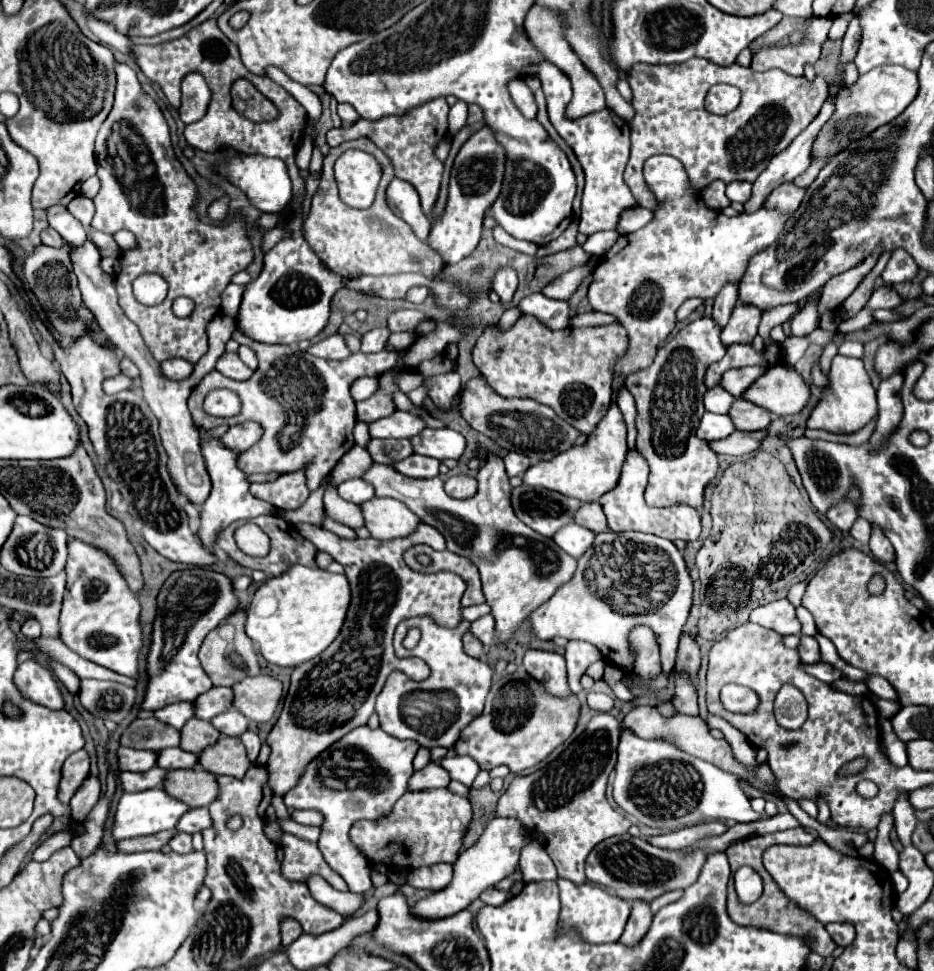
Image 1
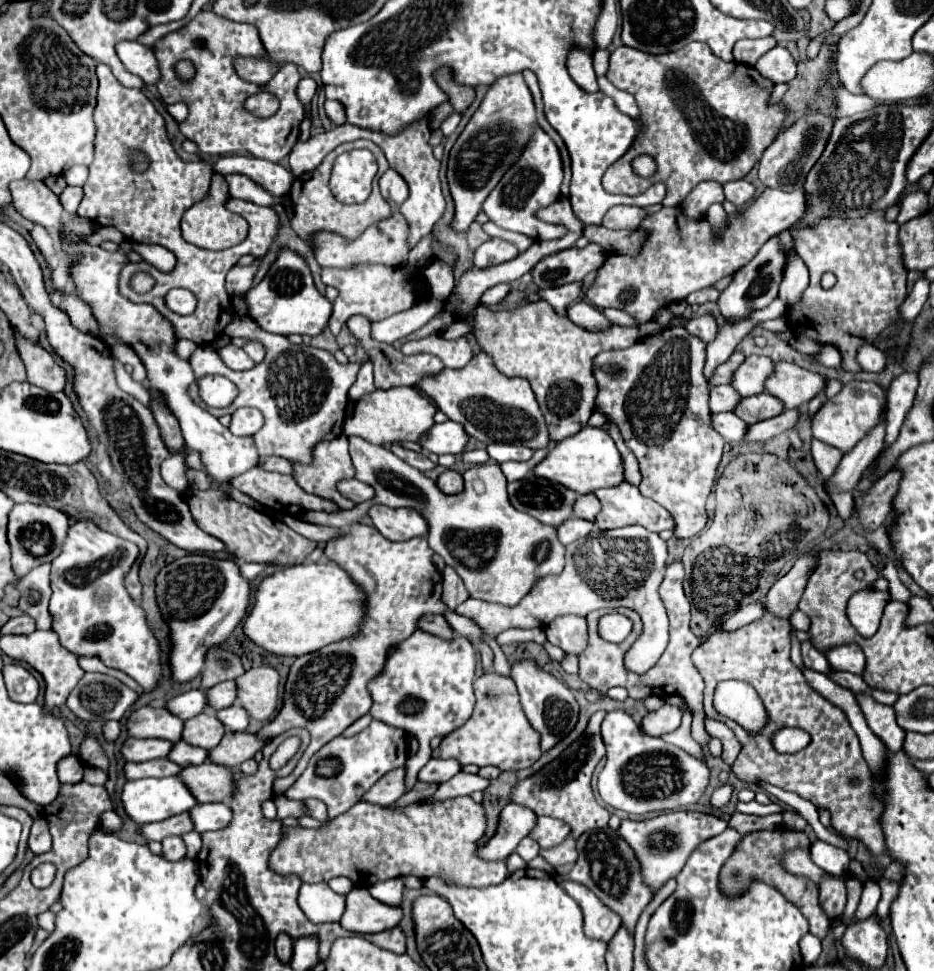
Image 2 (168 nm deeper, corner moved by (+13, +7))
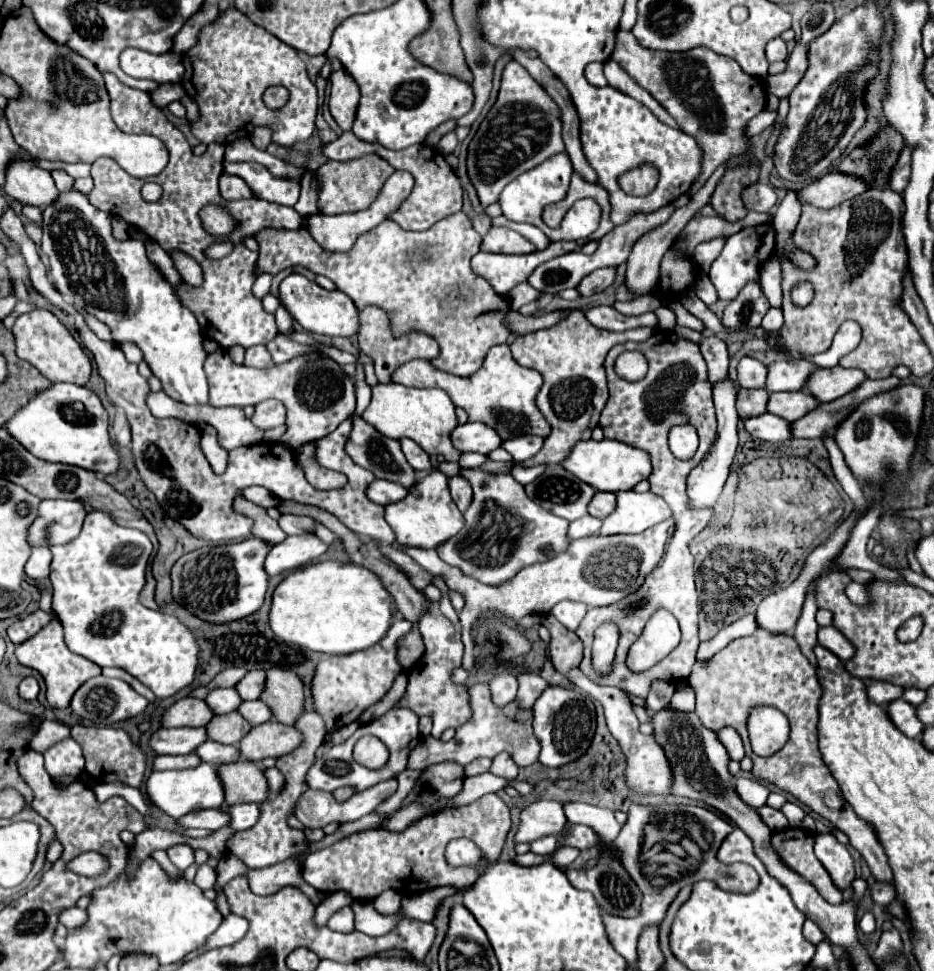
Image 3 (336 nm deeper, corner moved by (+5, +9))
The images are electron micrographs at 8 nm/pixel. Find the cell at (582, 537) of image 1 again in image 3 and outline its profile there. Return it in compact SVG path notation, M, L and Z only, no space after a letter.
M585 515L577 521L573 521L569 525L569 539L581 539L581 537L591 537L599 531L599 525L601 525L601 519L595 519L591 515Z

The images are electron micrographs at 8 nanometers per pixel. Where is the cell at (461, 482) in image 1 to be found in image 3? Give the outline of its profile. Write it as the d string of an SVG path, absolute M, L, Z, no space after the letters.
M461 475L451 477L451 479L449 479L449 489L451 489L451 497L453 497L455 505L459 507L461 513L465 513L465 509L467 509L469 503L471 503L471 497L473 497L473 491L471 491L469 481L463 479Z

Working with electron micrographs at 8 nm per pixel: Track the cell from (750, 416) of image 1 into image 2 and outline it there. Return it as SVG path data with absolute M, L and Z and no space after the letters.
M759 393L753 397L743 397L743 403L735 407L735 415L743 419L745 423L757 423L763 419L771 419L783 411L783 405L779 399L775 399L769 393Z

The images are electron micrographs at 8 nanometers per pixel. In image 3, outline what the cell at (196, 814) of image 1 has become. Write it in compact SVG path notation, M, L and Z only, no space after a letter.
M241 803L227 807L227 813L231 815L231 827L241 831L249 829L259 821L259 805L257 803Z

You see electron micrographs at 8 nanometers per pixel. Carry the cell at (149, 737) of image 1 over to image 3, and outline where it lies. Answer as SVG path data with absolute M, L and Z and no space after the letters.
M185 697L163 715L163 727L205 727L213 717L215 713L205 699Z

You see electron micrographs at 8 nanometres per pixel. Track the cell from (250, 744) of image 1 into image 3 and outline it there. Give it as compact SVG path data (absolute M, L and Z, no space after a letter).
M273 767L273 769L265 769L265 775L269 779L269 797L275 797L275 793L283 789L283 773L277 767Z

